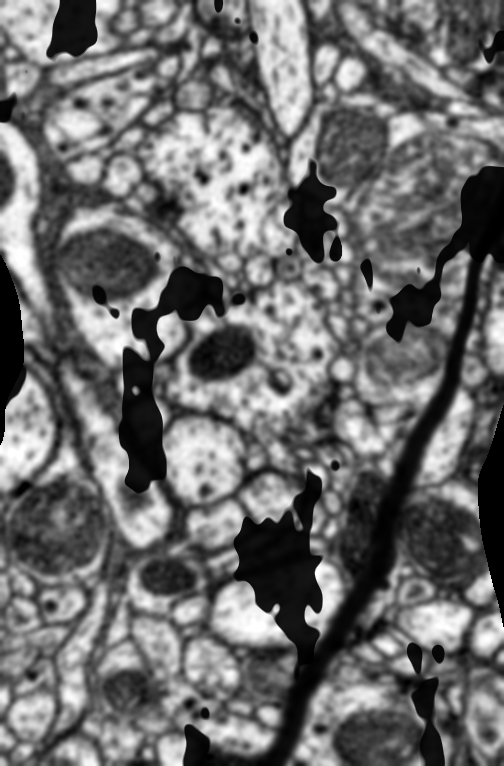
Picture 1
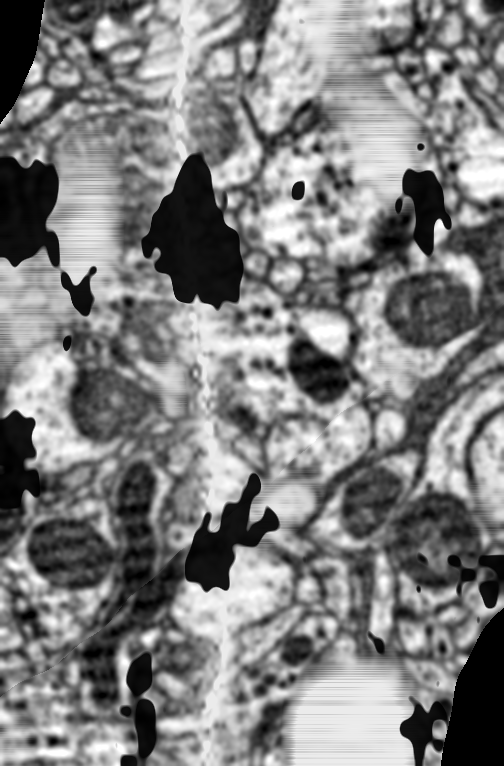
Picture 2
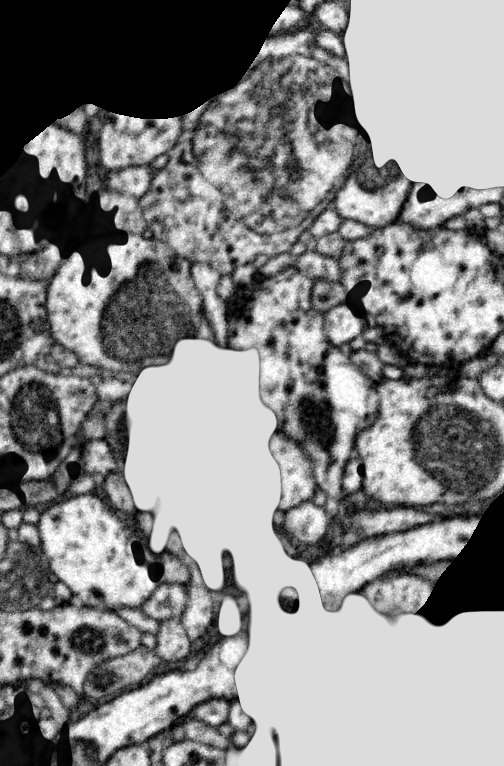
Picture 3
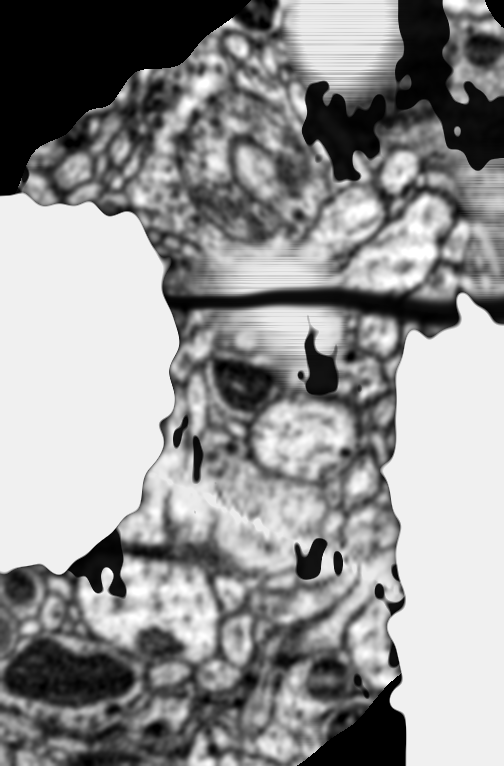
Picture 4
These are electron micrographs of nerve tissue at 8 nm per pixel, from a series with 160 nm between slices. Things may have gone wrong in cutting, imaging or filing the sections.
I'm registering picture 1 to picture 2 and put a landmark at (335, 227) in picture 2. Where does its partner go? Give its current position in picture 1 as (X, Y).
(221, 218)

